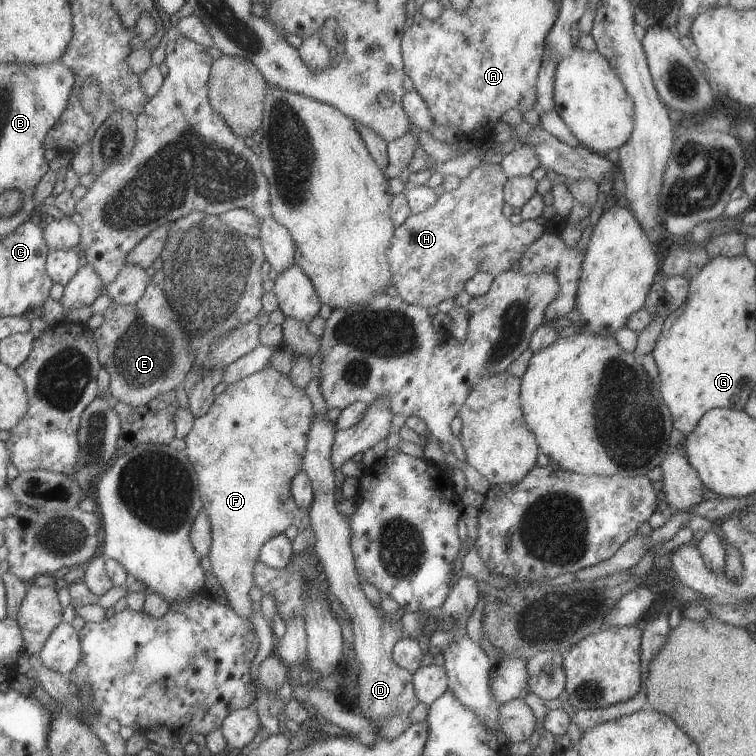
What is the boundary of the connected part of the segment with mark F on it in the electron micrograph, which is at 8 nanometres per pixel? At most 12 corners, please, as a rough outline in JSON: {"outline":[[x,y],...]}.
{"outline":[[267,366],[182,438],[212,573],[251,623],[260,546],[310,527],[313,408]]}

